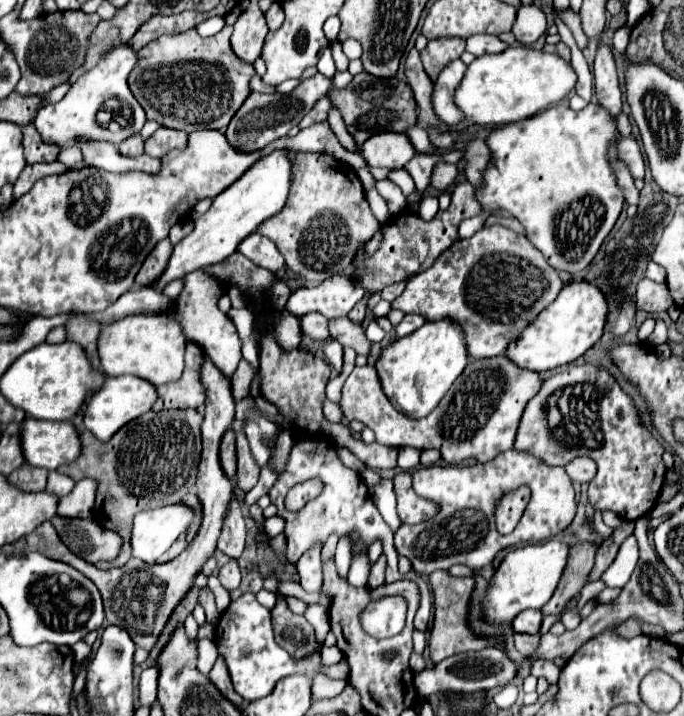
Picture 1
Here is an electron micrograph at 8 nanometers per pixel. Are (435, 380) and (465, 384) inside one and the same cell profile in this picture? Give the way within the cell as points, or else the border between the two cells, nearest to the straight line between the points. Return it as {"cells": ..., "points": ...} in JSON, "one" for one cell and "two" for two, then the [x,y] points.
{"cells":"two","points":[[422,418],[427,417],[438,406],[438,403],[450,390],[454,381],[462,374],[470,359]]}

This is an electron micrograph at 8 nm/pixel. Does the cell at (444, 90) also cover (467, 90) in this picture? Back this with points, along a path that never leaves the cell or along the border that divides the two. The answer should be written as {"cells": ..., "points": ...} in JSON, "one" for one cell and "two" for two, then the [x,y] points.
{"cells":"two","points":[[448,126],[452,126],[454,121],[461,120],[461,111],[454,105],[453,98],[456,87],[462,82],[467,66]]}

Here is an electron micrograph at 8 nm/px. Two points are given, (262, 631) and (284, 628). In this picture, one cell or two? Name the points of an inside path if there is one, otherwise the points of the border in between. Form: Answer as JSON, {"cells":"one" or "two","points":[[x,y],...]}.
{"cells":"two","points":[[271,610],[275,640],[282,649],[285,649],[295,660],[302,660],[307,656],[315,656],[315,654],[319,653]]}

